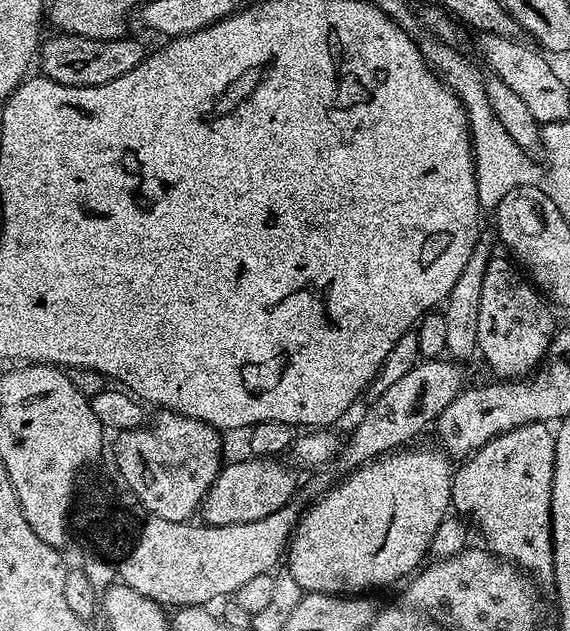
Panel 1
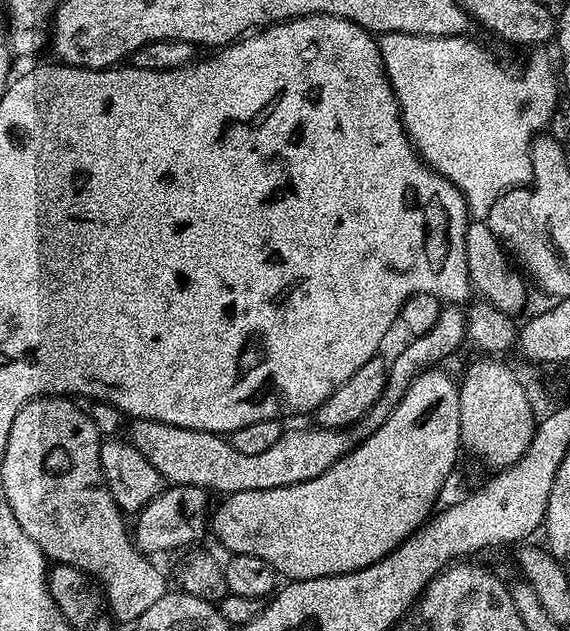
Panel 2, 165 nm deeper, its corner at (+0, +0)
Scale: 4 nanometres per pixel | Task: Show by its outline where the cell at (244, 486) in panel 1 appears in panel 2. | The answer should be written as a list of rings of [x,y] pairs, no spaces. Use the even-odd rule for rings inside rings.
[[[169,485],[140,509],[132,529],[133,543],[145,554],[160,550],[182,550],[195,545],[210,528],[209,493],[192,485]]]

